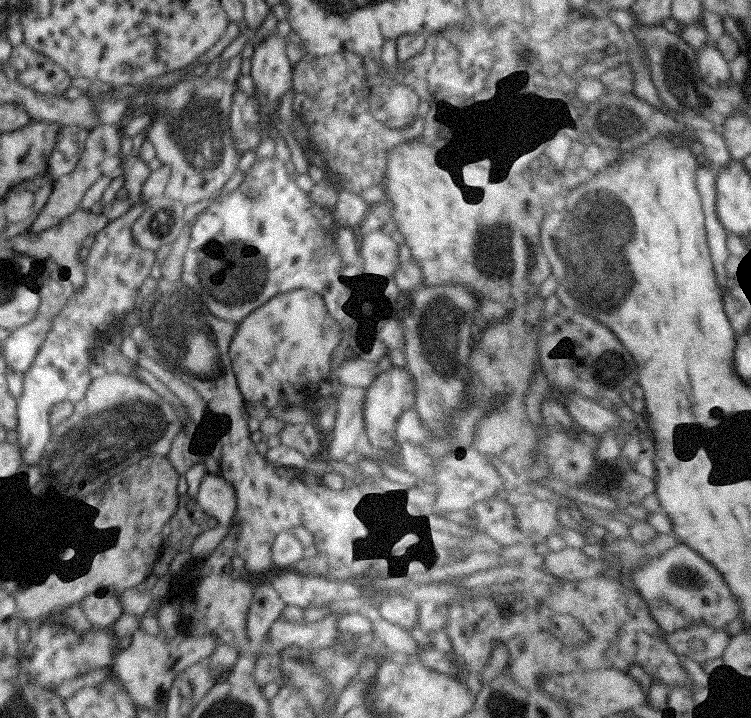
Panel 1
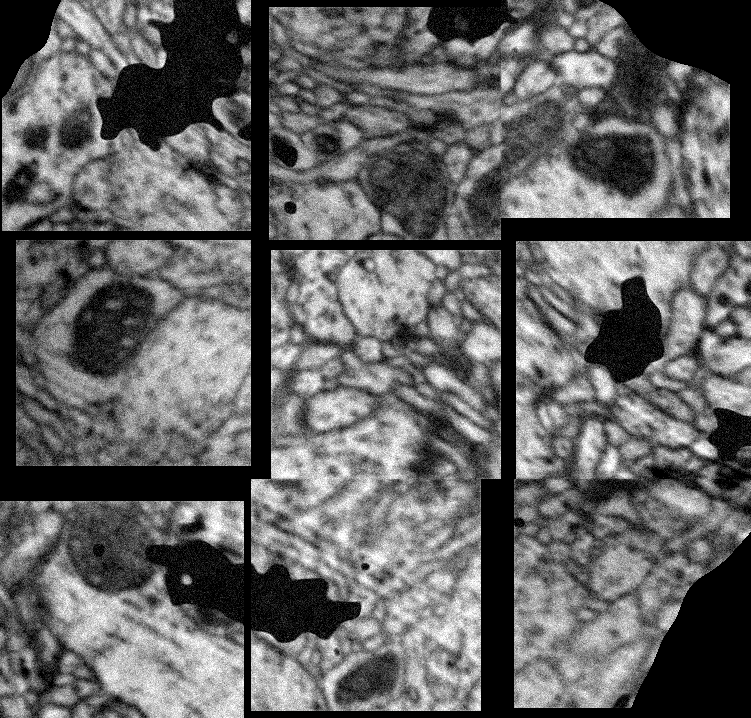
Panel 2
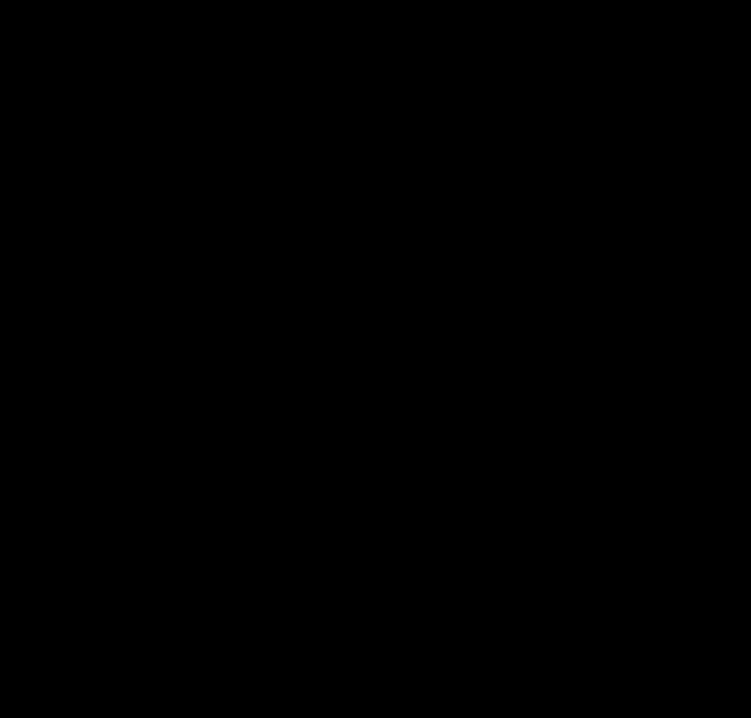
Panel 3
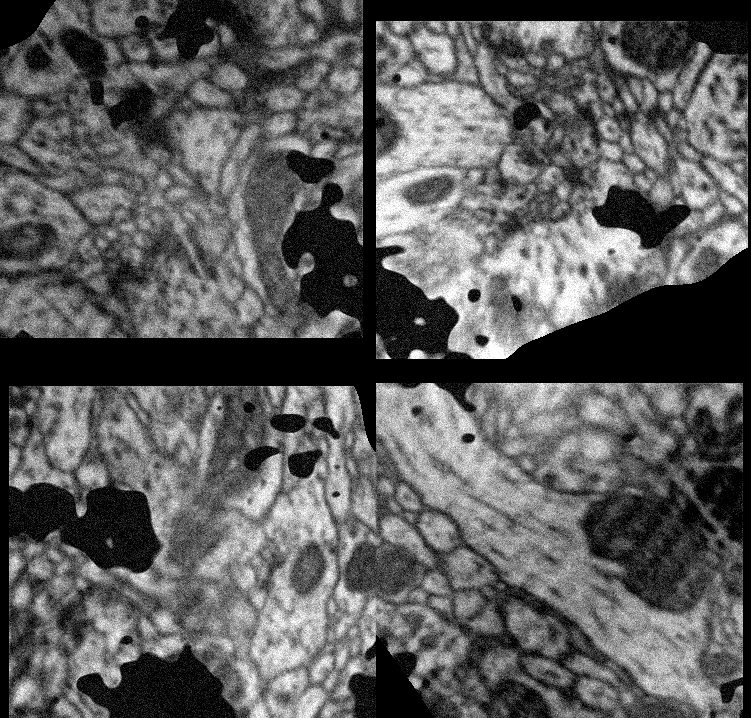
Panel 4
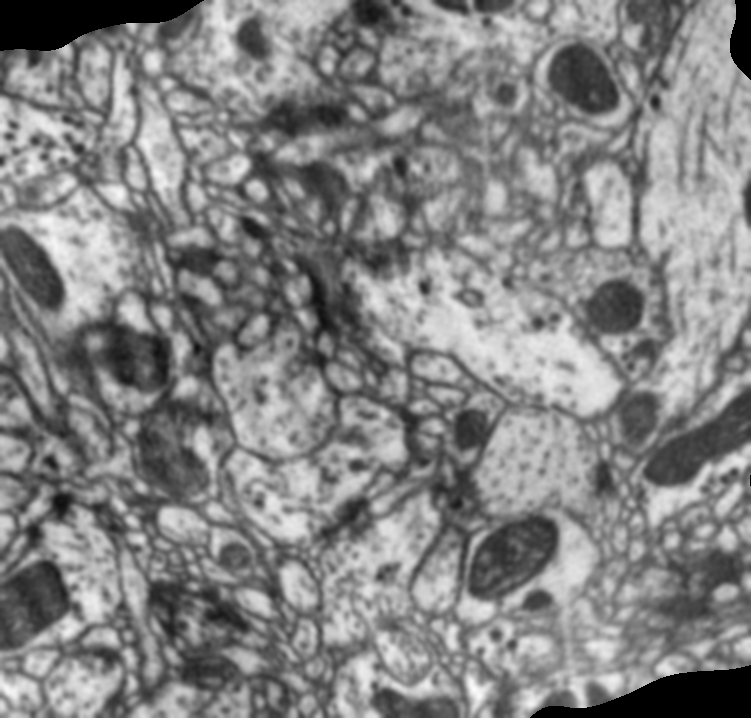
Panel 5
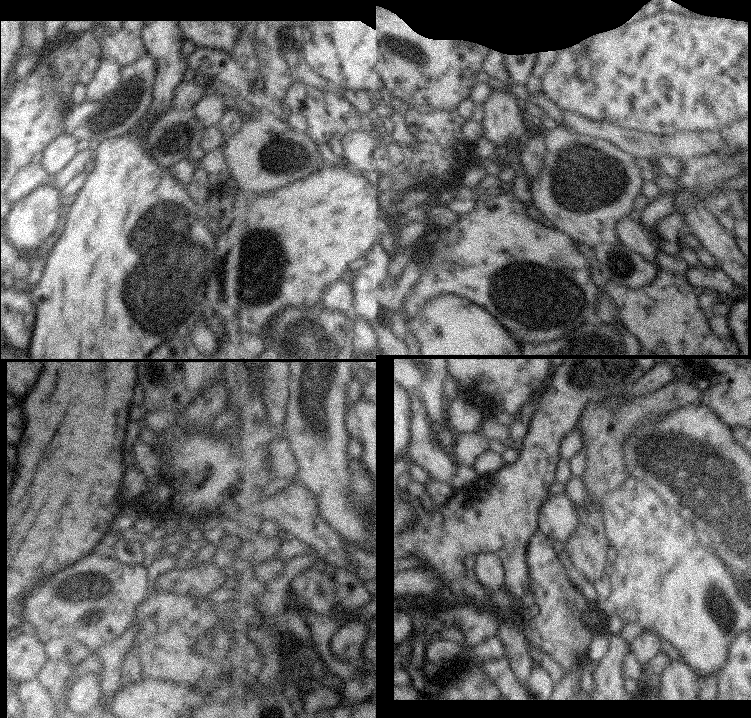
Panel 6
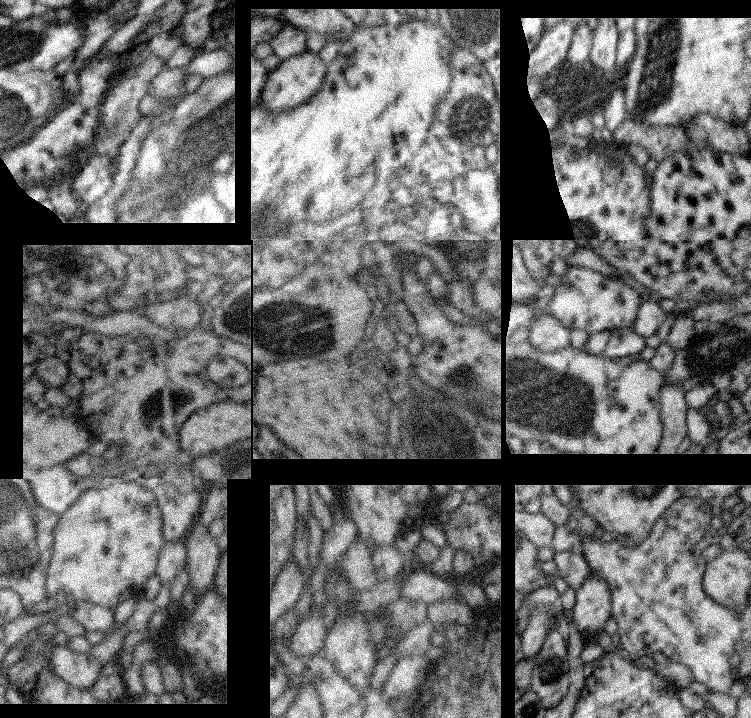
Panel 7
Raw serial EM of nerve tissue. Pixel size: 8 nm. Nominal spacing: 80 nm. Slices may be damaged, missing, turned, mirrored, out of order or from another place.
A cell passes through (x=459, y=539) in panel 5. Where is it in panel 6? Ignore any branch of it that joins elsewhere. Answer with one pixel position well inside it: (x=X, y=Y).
(x=368, y=152)

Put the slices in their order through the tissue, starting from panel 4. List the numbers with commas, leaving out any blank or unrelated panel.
4, 6, 1, 2, 7, 5

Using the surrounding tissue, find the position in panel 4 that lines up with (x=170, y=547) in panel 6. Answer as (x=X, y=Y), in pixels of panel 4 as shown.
(x=119, y=238)

